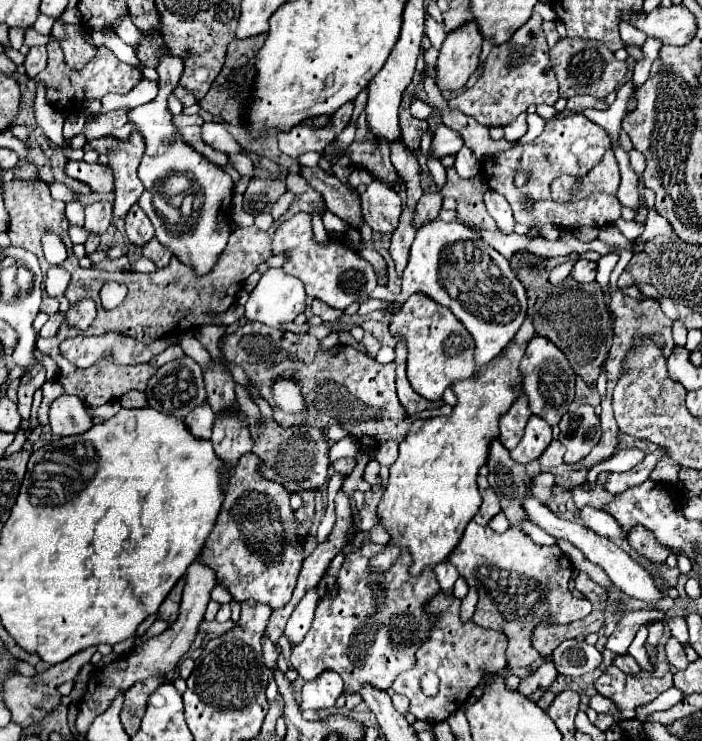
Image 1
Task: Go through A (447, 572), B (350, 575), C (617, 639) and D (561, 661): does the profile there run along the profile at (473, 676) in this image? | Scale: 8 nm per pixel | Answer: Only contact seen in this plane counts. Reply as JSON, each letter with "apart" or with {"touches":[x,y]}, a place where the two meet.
{"A":{"touches":[445,591]},"B":{"touches":[423,641]},"C":"apart","D":"apart"}

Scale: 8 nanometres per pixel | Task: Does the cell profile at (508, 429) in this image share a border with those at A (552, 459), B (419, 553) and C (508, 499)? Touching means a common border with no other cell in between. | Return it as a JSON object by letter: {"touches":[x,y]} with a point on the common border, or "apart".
{"A":"apart","B":{"touches":[507,411]},"C":{"touches":[502,444]}}

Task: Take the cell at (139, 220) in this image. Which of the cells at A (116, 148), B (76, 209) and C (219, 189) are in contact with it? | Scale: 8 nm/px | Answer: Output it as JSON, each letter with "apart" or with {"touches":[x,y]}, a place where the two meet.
{"A":{"touches":[130,208]},"B":"apart","C":{"touches":[148,217]}}

